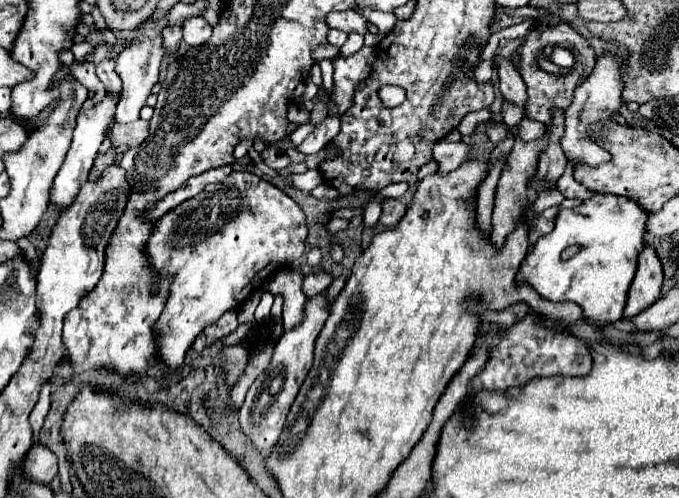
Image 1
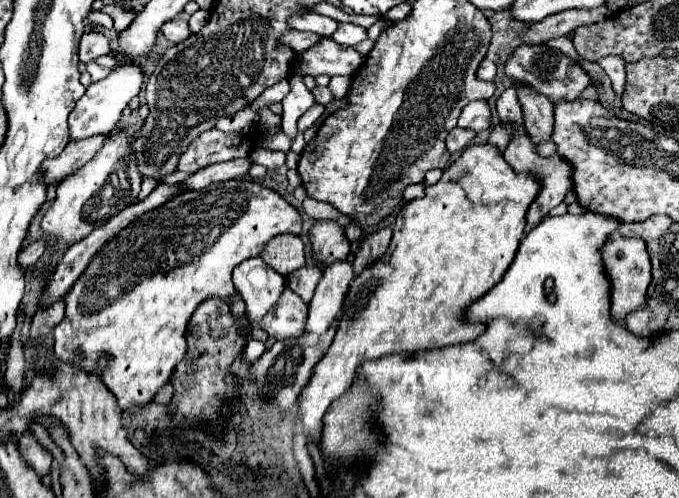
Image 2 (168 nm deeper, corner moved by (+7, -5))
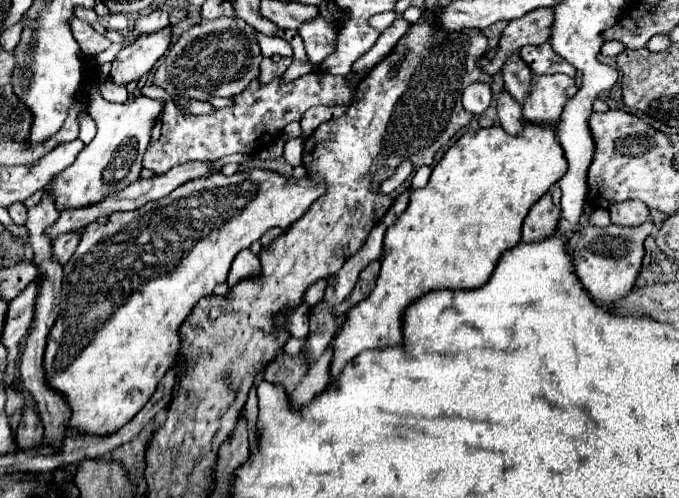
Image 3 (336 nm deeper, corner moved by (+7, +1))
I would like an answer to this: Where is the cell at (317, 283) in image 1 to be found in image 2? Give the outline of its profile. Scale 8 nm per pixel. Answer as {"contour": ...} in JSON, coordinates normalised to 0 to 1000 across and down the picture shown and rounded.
{"contour":[[[442,536],[442,540],[430,544],[427,552],[421,552],[421,572],[433,588],[439,588],[448,608],[457,608],[471,556],[474,556],[474,540],[468,540],[468,536]]]}

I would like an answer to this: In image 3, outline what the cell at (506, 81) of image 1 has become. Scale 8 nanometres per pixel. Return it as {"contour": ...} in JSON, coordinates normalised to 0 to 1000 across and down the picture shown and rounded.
{"contour":[[[813,388],[795,396],[778,424],[772,452],[769,452],[769,484],[795,484],[807,476],[825,440],[825,420],[813,408]]]}

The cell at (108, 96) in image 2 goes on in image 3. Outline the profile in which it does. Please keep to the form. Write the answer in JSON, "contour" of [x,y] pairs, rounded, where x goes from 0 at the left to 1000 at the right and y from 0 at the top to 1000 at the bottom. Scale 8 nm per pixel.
{"contour":[[[244,54],[183,94],[165,122],[162,163],[186,175],[191,163],[203,163],[206,155],[212,155],[227,135],[233,114],[239,114],[242,102],[247,98],[250,70],[253,54]]]}

